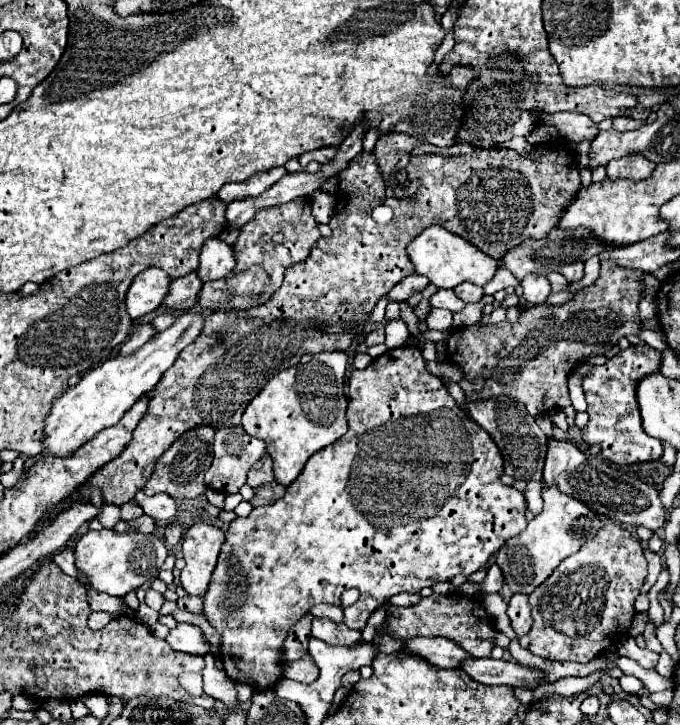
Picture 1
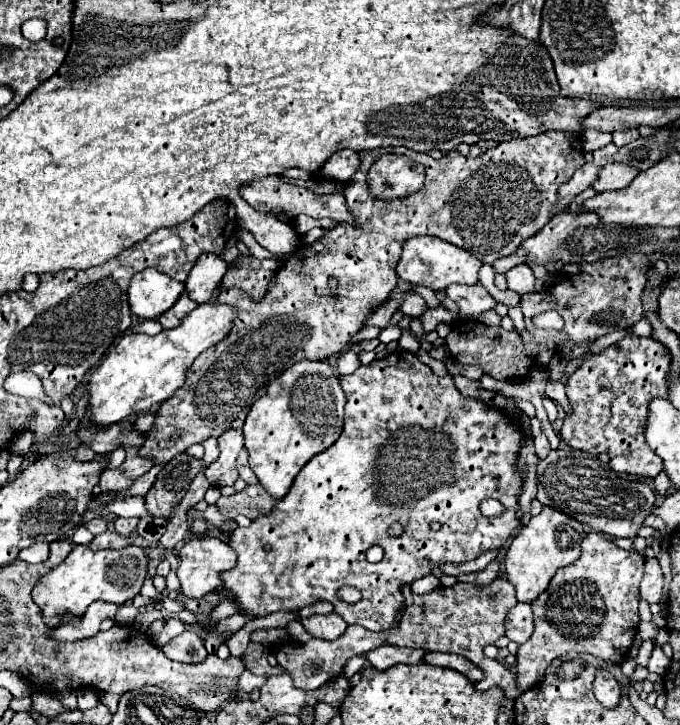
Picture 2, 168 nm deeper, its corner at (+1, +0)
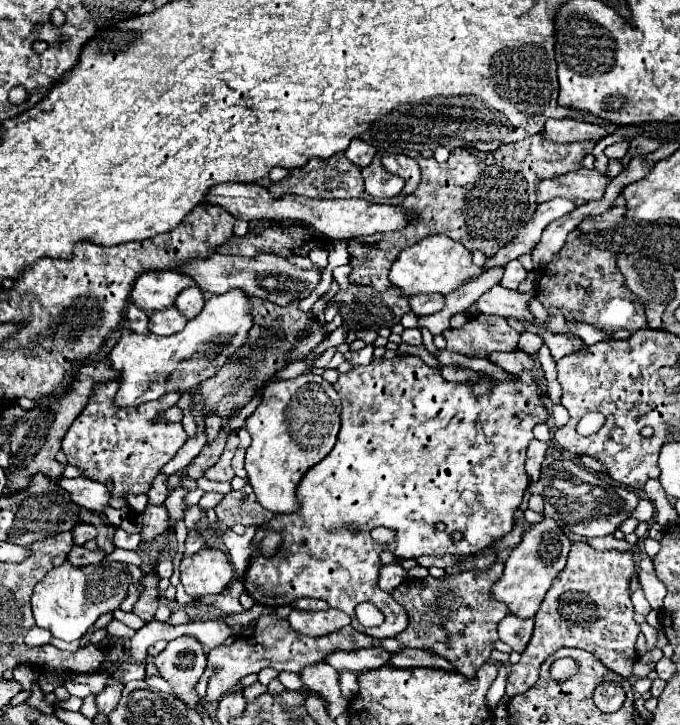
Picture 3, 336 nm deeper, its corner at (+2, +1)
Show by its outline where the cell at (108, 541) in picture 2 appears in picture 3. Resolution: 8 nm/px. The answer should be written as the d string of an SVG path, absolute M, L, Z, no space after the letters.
M74 546L68 554L68 560L74 564L74 566L86 566L86 564L98 564L104 560L104 550L88 550L84 546Z

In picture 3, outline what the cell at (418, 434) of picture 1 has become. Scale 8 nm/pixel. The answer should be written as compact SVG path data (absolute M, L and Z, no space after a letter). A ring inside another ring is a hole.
M394 356L392 360L386 358L374 358L368 366L354 366L350 372L340 374L338 380L334 382L334 388L338 390L338 394L342 396L342 428L338 434L338 444L334 446L334 452L330 452L330 456L326 456L326 460L322 460L322 464L316 464L314 468L310 468L310 472L306 472L306 476L302 476L302 484L298 484L298 502L302 504L302 508L298 508L298 512L292 514L274 514L274 518L270 520L270 524L262 526L256 530L250 550L250 562L246 568L246 576L244 576L244 588L246 592L258 602L258 604L266 604L270 608L278 608L278 606L290 606L294 604L298 598L322 598L330 604L330 608L338 608L346 614L350 614L352 622L354 622L354 630L364 632L368 636L376 636L376 638L392 638L396 634L400 634L406 626L408 626L408 616L404 612L404 608L384 590L380 590L378 586L378 574L382 568L380 562L380 552L388 550L392 554L396 554L402 560L410 560L410 558L420 558L420 556L446 556L446 554L456 554L456 556L466 556L466 554L478 554L480 550L484 550L488 544L492 544L496 538L506 536L508 532L512 532L514 528L514 512L518 510L522 496L530 484L528 474L524 470L524 462L526 462L526 448L530 444L530 440L534 438L532 428L538 422L546 422L548 412L542 400L544 394L544 380L540 376L534 378L534 386L526 386L522 384L518 378L514 382L492 382L490 380L480 380L478 384L460 384L460 382L448 382L442 378L440 370L430 368L428 364L424 364L418 356ZM436 522L444 522L446 530L444 532L436 532L434 524ZM376 526L386 526L386 528L394 528L398 534L390 544L378 544L372 540L370 530ZM268 532L278 532L282 536L282 544L278 548L278 552L270 558L264 558L256 552L256 546L264 540L264 536ZM360 602L372 602L382 614L384 614L384 624L380 628L366 628L358 622L354 608Z

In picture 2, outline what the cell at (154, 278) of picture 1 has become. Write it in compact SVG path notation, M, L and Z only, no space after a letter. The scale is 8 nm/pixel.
M147 267L135 273L129 283L129 307L135 315L143 319L157 319L175 305L183 291L183 283L171 279L169 275L153 267Z

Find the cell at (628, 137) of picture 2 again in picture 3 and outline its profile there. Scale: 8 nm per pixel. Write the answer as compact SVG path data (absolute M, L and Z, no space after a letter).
M624 140L624 142L616 142L616 144L612 144L612 146L608 146L606 150L604 150L604 154L608 156L608 158L624 158L624 154L628 152L628 142Z

